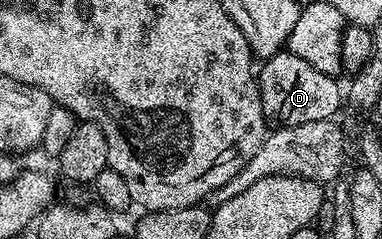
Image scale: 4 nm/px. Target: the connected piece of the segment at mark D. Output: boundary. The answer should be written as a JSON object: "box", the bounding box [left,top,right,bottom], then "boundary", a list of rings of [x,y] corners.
{"box":[258,51,342,126],"boundary":[[[287,51],[275,53],[261,65],[264,66],[258,69],[260,102],[265,118],[273,126],[331,121],[337,116],[335,113],[340,109],[340,97],[342,101],[342,85],[339,85],[341,82],[337,78],[310,67],[306,59],[298,59],[298,55]]]}

